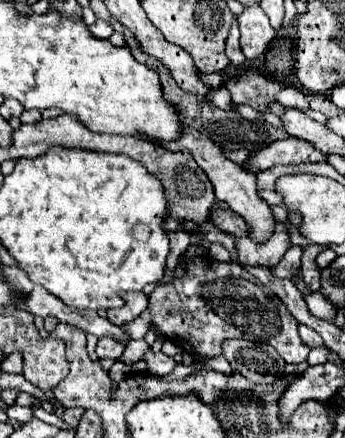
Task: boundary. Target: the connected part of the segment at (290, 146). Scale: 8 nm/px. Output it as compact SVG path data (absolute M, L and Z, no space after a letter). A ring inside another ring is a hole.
M289 135L287 139L279 139L273 145L255 151L249 159L249 171L253 171L253 173L265 171L279 163L297 165L297 163L305 163L305 161L325 161L325 159L327 157L321 151L317 151L311 143Z

